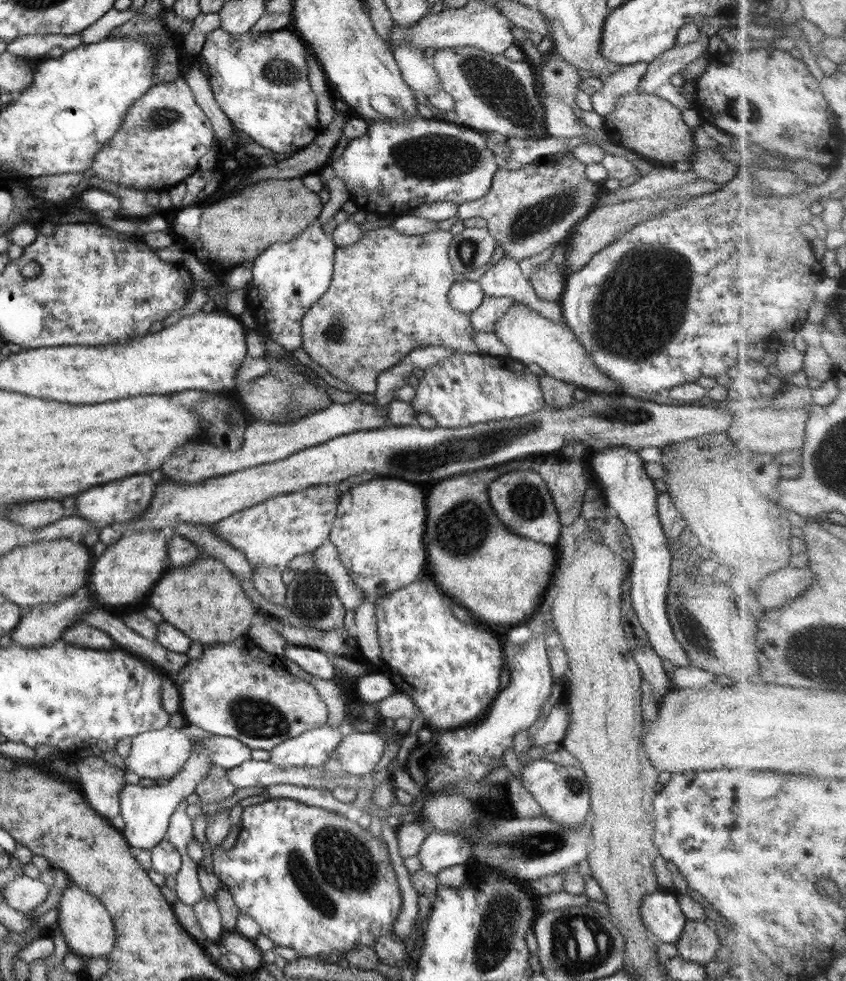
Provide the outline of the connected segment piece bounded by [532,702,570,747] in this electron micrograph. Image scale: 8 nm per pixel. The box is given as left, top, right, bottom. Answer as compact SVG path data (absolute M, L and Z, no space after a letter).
M558 703L552 707L536 734L532 735L534 745L543 747L548 743L560 743L570 722L570 709L566 704Z

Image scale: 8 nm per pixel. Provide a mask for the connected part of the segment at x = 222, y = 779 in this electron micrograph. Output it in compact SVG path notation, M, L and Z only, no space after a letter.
M216 764L211 766L208 776L204 780L199 780L196 785L196 794L199 796L200 802L204 804L212 804L219 802L223 805L224 800L234 796L236 787L226 778L227 769Z

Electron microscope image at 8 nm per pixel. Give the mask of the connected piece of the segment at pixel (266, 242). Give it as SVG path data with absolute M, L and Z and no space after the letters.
M266 179L248 185L243 191L218 204L202 206L199 226L201 248L206 250L210 263L216 262L227 268L240 266L245 260L254 260L271 244L285 243L295 239L303 230L317 221L322 210L318 193L308 189L301 179Z

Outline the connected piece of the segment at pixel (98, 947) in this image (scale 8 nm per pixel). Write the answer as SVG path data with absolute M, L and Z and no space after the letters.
M73 885L64 890L57 910L58 927L68 944L68 948L70 948L69 952L78 956L93 958L108 957L114 951L117 938L116 930L114 930L110 914L96 896L92 896L82 888Z

